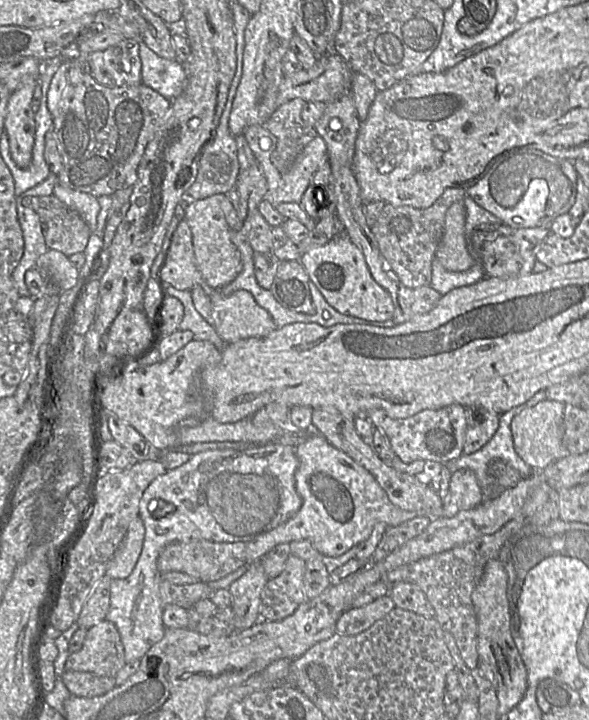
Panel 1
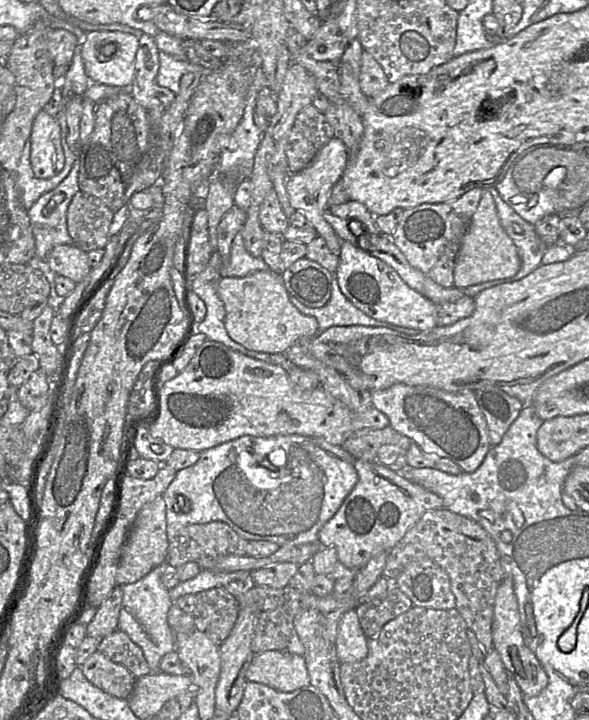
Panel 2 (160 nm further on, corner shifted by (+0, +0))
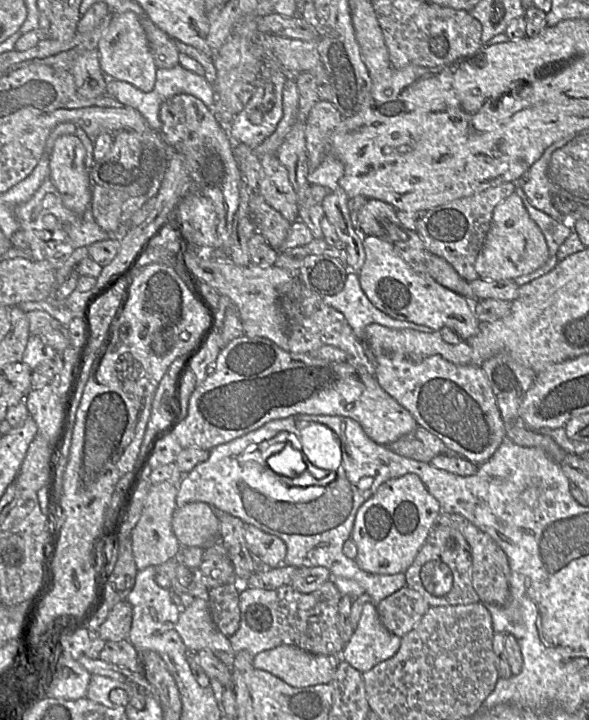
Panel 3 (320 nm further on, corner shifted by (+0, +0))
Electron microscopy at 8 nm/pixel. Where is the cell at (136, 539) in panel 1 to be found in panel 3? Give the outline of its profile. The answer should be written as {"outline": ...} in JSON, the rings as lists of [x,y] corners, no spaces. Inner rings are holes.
{"outline":[[[170,482],[153,484],[149,490],[141,517],[131,533],[133,557],[139,571],[148,566],[156,567],[176,558],[181,551],[181,545],[172,529],[172,519],[177,508],[177,491],[177,485]]]}

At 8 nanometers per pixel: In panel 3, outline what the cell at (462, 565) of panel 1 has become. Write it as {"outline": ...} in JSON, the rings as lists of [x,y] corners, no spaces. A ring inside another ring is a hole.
{"outline":[[[442,512],[436,526],[448,526],[458,530],[468,543],[472,558],[472,584],[479,602],[486,606],[504,606],[510,596],[510,566],[507,555],[497,542],[459,514]]]}

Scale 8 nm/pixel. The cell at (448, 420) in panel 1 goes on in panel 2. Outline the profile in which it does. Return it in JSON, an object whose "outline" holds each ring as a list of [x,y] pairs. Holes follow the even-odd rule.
{"outline":[[[399,383],[383,390],[373,391],[371,404],[388,417],[391,428],[410,438],[424,453],[448,458],[454,461],[462,472],[471,473],[477,470],[492,447],[487,423],[474,391],[449,393],[433,387]]]}

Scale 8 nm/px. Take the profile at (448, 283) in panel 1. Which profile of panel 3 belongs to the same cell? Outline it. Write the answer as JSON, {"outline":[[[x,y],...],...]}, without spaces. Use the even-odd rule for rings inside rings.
{"outline":[[[519,187],[515,190],[514,193],[518,194],[523,199],[524,205],[527,209],[529,216],[542,231],[549,250],[549,258],[542,267],[528,275],[520,276],[513,279],[513,281],[520,286],[529,283],[543,276],[544,274],[549,273],[555,268],[555,266],[559,262],[557,258],[557,252],[559,250],[559,247],[571,234],[572,227],[570,223],[565,221],[557,221],[546,213],[530,205],[527,200],[527,197],[524,195],[523,191]]]}

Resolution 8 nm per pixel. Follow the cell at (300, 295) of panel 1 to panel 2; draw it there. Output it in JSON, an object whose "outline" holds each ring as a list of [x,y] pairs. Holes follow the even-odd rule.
{"outline":[[[303,257],[281,271],[290,297],[310,308],[323,307],[332,294],[334,273]]]}

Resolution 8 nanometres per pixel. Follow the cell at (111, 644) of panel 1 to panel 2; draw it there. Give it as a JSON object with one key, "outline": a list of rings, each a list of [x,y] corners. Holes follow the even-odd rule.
{"outline":[[[119,628],[102,638],[97,651],[125,666],[136,679],[152,673],[141,647]]]}

